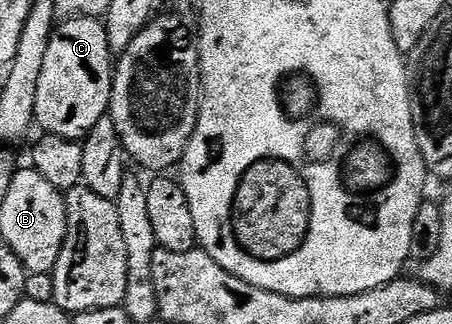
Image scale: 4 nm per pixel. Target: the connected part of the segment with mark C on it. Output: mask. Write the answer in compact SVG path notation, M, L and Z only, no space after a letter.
M72 16L70 19L64 19L51 33L51 41L45 50L45 62L41 62L41 76L37 78L37 88L35 94L35 119L34 123L43 127L42 131L48 136L60 136L66 140L82 141L101 122L103 116L108 115L111 106L111 81L113 79L113 53L109 46L107 30L102 19L95 19L89 16Z

